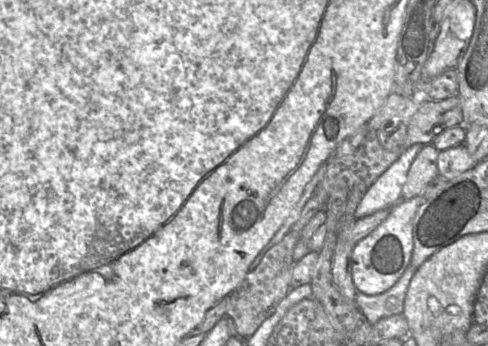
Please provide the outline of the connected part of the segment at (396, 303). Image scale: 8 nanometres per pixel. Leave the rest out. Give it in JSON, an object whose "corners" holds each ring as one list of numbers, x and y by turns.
{"corners":[[409,264,398,281,379,295,365,295,357,290,355,304,372,326,382,318,403,313,408,287,416,271]]}

